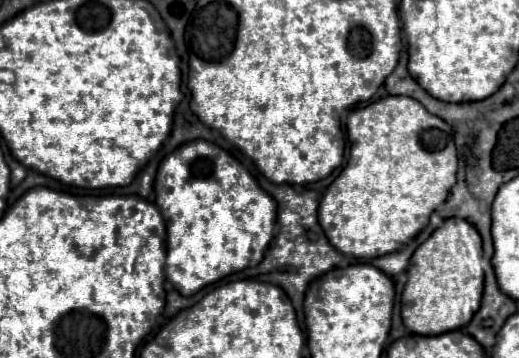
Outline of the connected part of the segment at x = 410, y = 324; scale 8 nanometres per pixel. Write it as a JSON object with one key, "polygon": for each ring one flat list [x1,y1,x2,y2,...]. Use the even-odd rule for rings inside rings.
{"polygon":[[445,219,431,237,417,247,407,269,407,285,401,295,405,327,417,335,441,335,471,321,483,297,481,235,465,219]]}

